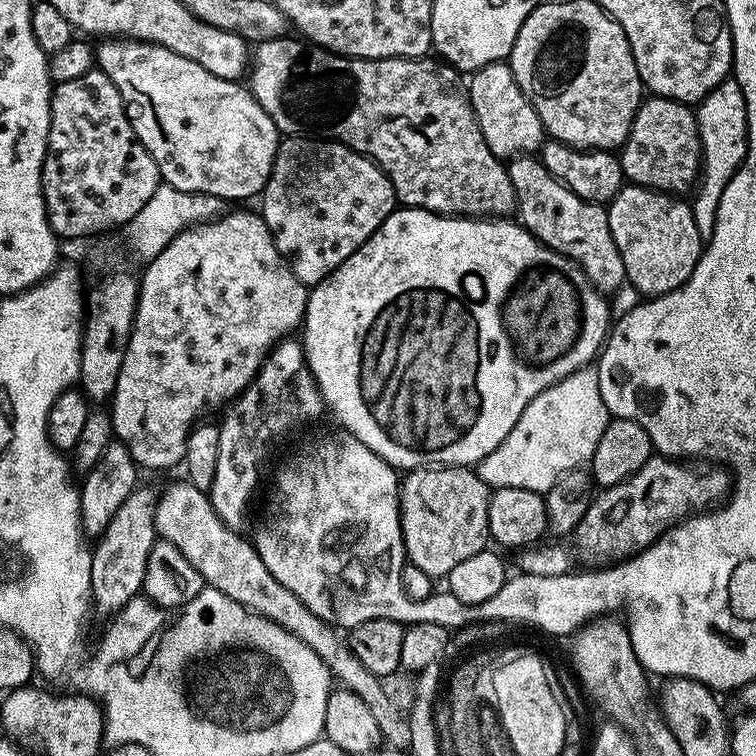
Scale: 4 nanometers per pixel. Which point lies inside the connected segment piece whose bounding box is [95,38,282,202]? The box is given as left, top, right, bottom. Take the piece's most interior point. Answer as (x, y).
(208, 135)

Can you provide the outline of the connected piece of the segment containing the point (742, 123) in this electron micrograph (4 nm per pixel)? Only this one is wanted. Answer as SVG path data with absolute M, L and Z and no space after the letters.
M735 78L723 80L718 87L710 90L706 98L695 105L696 125L700 135L700 178L694 189L690 203L694 222L698 226L701 237L712 234L714 218L718 214L718 202L722 202L722 190L726 190L726 182L734 178L741 168L748 149L748 115L746 114L746 98Z

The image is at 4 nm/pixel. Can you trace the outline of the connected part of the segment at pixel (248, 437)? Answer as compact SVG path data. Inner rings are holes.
M285 338L268 353L264 363L256 372L256 377L248 383L248 387L223 409L224 417L218 420L220 433L218 434L218 466L214 466L214 482L208 488L208 500L218 518L228 528L242 529L248 520L248 507L252 504L252 495L260 484L260 467L268 456L268 451L279 442L283 436L291 434L295 428L316 420L320 415L325 415L326 405L320 388L316 385L314 374L308 369L304 360L304 346L299 339Z

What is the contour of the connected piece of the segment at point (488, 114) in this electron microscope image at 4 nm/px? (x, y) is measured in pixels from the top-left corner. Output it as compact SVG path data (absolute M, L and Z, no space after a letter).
M511 63L482 66L477 72L471 73L469 80L472 81L467 81L466 84L468 101L472 103L482 138L486 146L490 146L492 153L504 162L511 160L513 156L539 153L546 133L534 106L522 94L512 73Z

